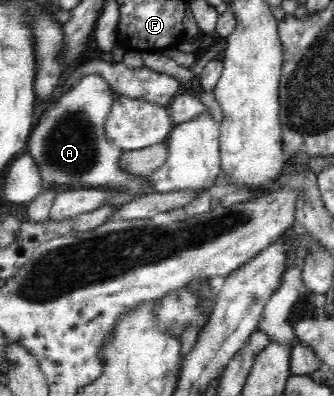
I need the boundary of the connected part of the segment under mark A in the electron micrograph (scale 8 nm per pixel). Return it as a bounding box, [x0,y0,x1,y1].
[26,75,145,195]

